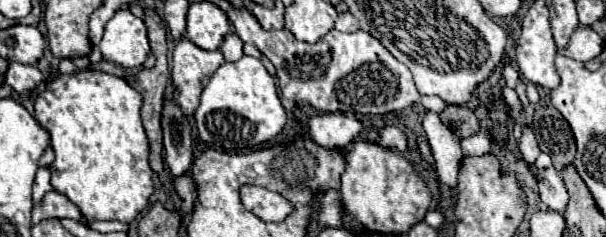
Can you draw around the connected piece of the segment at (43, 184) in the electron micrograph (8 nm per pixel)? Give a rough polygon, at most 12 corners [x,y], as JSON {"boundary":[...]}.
{"boundary":[[41,168],[33,182],[33,202],[53,190],[49,168]]}

